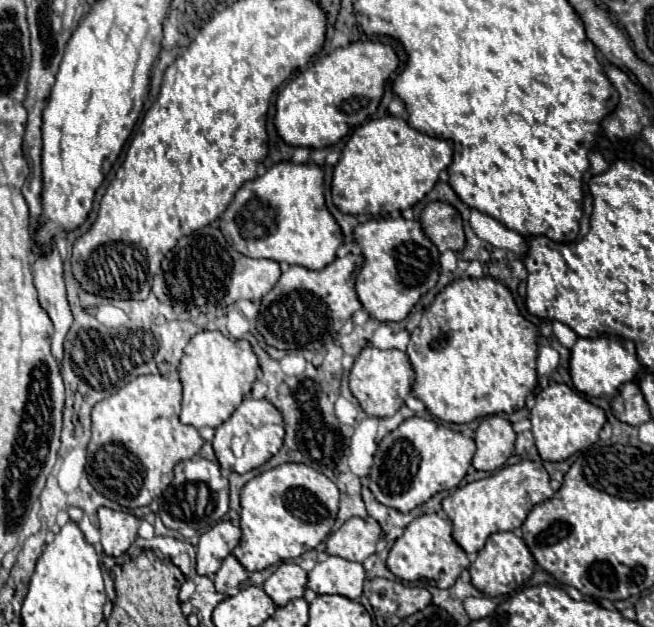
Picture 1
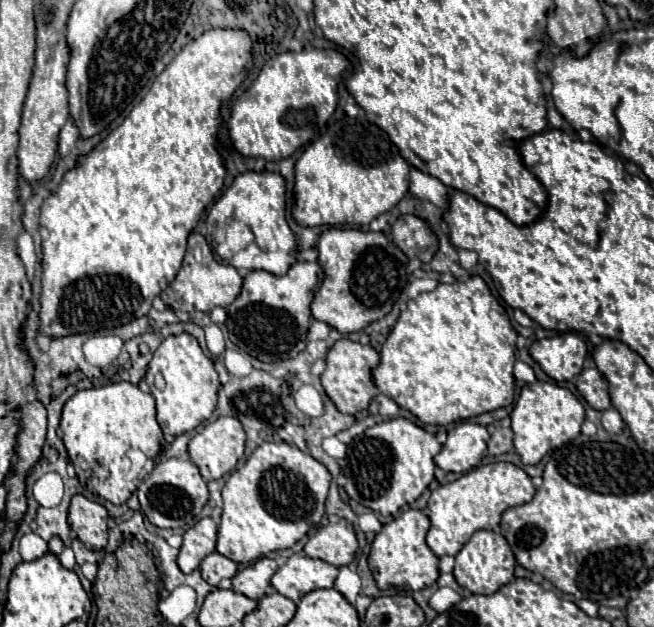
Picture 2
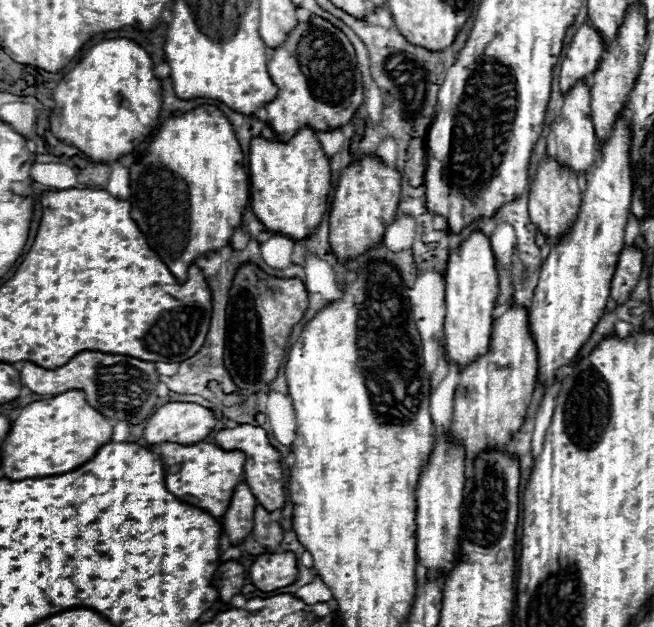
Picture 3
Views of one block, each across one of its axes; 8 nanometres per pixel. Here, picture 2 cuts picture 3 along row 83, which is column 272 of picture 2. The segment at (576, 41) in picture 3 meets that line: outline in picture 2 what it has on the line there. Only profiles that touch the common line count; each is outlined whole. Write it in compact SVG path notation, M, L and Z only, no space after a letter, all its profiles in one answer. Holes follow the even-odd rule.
M260 558L260 560L252 562L250 566L246 566L244 570L240 570L232 578L232 590L240 592L252 600L260 600L266 594L266 590L270 588L270 580L276 570L278 570L276 560Z

